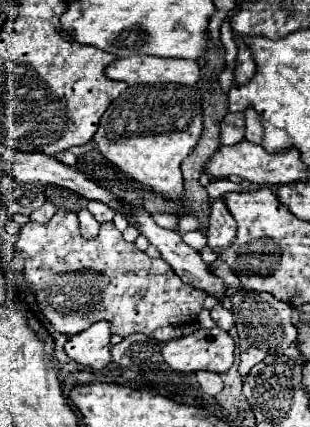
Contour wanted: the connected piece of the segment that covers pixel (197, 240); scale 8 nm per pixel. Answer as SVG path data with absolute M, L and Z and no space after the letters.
M187 232L187 234L181 234L183 242L195 250L203 250L207 246L207 236L203 232Z

